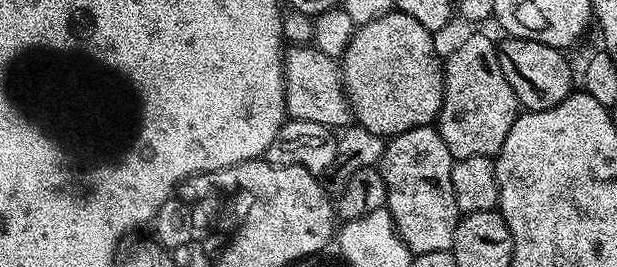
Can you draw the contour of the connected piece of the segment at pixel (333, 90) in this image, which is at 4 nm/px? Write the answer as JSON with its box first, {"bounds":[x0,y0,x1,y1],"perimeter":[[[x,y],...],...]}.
{"bounds":[284,45,353,128],"perimeter":[[[315,45],[292,46],[284,55],[284,108],[289,119],[298,122],[313,122],[329,128],[344,128],[353,121],[352,107],[344,93],[344,80],[337,59],[326,56]]]}

